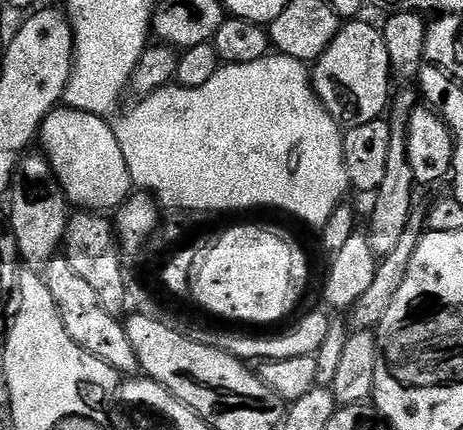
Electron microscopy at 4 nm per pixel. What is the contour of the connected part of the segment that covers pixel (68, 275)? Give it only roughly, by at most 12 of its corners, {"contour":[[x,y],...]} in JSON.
{"contour":[[65,255],[44,267],[72,343],[137,374],[125,324]]}

